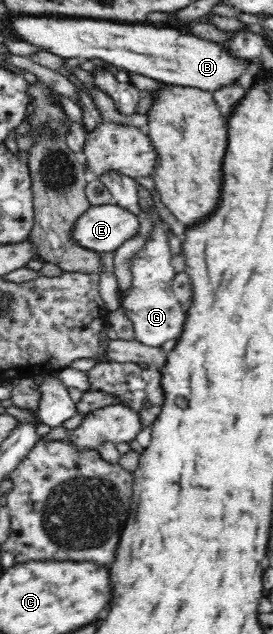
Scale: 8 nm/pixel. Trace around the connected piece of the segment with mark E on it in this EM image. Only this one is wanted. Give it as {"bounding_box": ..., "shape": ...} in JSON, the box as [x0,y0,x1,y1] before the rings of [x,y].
{"bounding_box":[70,205,138,255],"shape":[[[118,205],[90,206],[72,225],[70,238],[83,249],[100,255],[114,252],[138,233],[136,214]]]}

